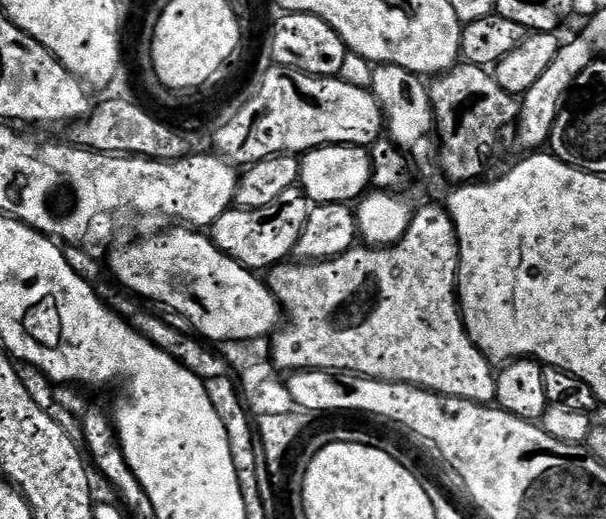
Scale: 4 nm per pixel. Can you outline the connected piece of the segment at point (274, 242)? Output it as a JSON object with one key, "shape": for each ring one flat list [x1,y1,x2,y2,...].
{"shape":[[296,186,285,190,285,194,269,202,269,206,261,206,257,210,232,206,211,224,209,235,211,241,238,264,252,270,270,270,294,253,297,238,301,238,301,230,305,230,305,222,309,222,312,207,302,187]]}

